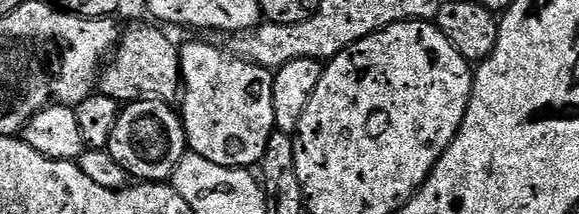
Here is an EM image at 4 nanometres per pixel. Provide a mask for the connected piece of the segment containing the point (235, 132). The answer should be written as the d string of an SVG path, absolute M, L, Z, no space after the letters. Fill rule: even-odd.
M202 40L181 45L180 115L186 143L189 151L216 162L216 166L250 170L261 165L264 146L276 131L272 110L274 72L222 48Z

